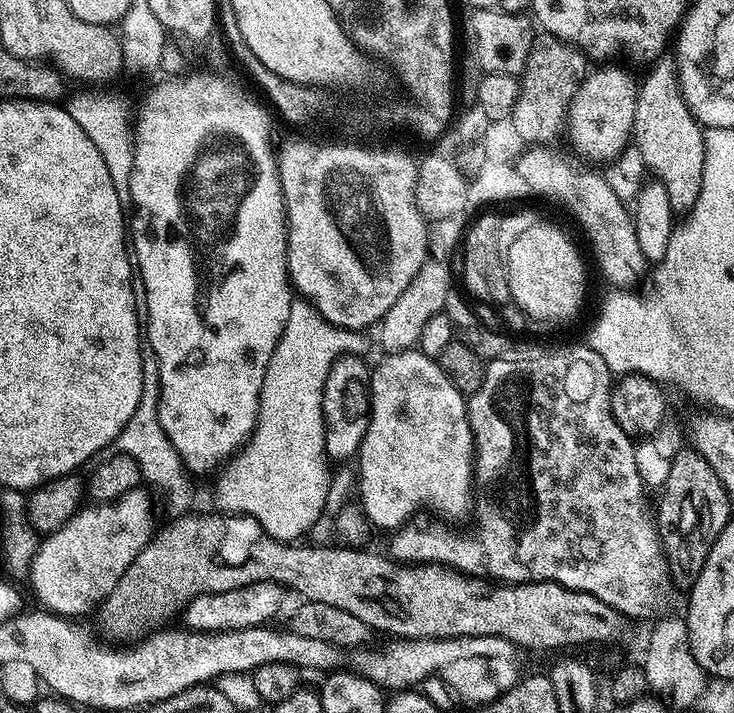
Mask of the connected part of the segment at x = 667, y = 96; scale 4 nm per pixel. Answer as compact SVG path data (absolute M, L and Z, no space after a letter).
M665 54L651 65L645 80L641 79L636 93L636 109L634 110L634 126L632 134L634 147L642 154L645 169L663 182L670 193L670 206L674 210L689 210L698 200L702 190L702 170L704 169L704 146L706 143L705 129L696 118L690 106L684 100L680 89L680 73L678 64L671 55Z

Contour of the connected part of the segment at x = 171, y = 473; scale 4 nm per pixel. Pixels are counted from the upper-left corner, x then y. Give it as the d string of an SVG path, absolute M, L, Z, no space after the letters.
M141 343L140 352L144 356L142 358L142 398L138 402L138 406L134 410L134 414L130 414L130 422L126 422L126 426L122 426L122 434L118 434L114 445L115 451L124 452L138 464L140 471L140 479L145 485L153 484L162 495L168 499L168 508L172 514L180 514L185 511L184 508L188 504L188 486L183 464L180 461L179 454L174 450L172 443L162 430L162 426L158 422L158 398L160 397L160 371L158 370L158 362L156 355L152 352L152 347L148 343Z

